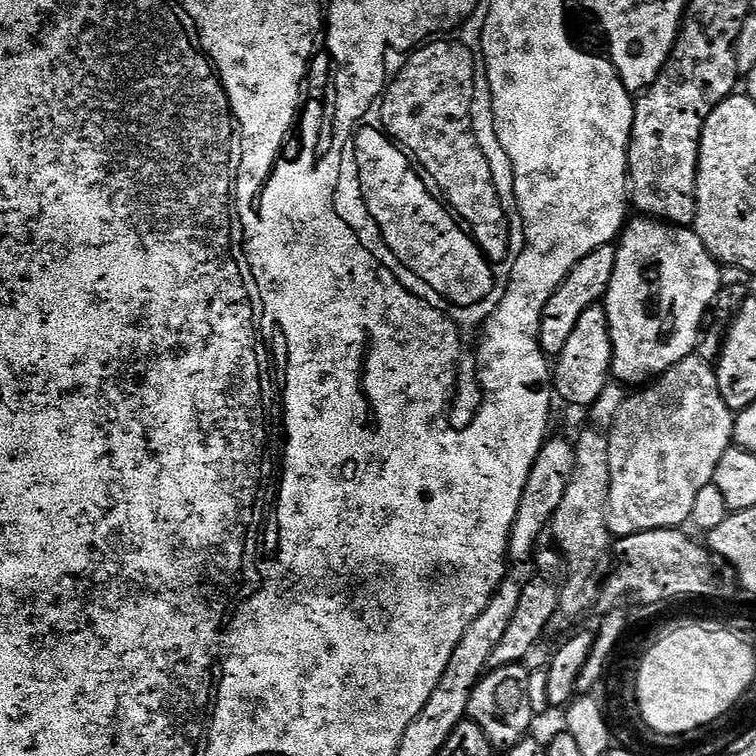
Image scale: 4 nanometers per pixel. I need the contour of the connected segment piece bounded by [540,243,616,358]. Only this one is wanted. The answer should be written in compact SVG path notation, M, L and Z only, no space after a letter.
M616 244L598 246L598 250L590 250L586 258L582 258L566 274L566 278L554 290L550 302L546 302L546 310L542 310L542 322L540 323L540 348L544 355L555 358L562 354L566 347L566 338L570 338L574 326L578 326L578 318L590 306L600 304L607 297L610 278L614 274L614 262L616 261Z

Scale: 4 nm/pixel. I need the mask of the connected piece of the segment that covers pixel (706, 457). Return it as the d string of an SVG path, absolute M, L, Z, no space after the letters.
M695 354L686 357L682 362L678 362L673 368L663 372L651 381L647 386L633 391L633 394L625 395L622 402L622 410L614 418L614 422L607 429L608 445L610 446L610 498L608 499L608 531L613 537L629 536L638 534L646 530L662 530L663 528L683 529L691 521L694 501L698 490L702 486L711 484L714 478L714 470L718 470L718 462L722 459L722 454L726 454L728 448L733 447L732 431L734 430L734 413L731 408L722 402L722 394L718 386L715 367L709 361L704 360Z

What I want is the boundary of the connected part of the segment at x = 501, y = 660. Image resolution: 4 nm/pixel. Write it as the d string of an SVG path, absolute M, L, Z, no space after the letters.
M555 547L542 548L534 556L536 573L528 581L526 579L523 581L522 598L518 598L518 610L514 610L514 618L510 621L506 634L499 640L498 646L494 646L494 654L490 654L488 659L489 669L527 661L526 658L531 654L532 647L543 638L544 631L548 628L548 623L554 618L557 619L560 611L562 561Z

